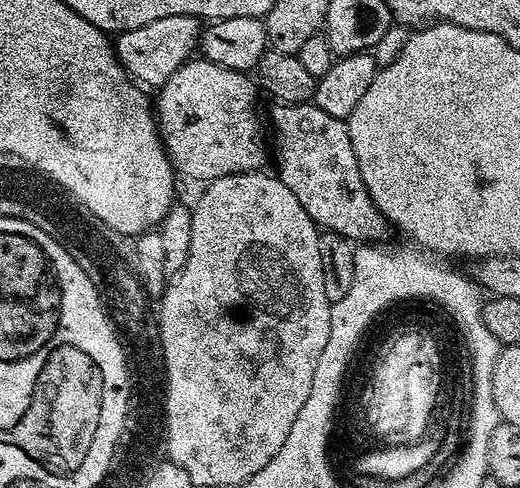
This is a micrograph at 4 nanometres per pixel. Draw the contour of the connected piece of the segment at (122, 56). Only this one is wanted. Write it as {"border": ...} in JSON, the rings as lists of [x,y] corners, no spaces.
{"border":[[[197,17],[158,18],[158,22],[150,22],[150,26],[138,26],[129,32],[119,33],[115,37],[114,47],[120,64],[133,80],[149,89],[159,90],[164,87],[170,74],[174,74],[174,70],[182,67],[197,51],[201,35],[202,24]]]}

